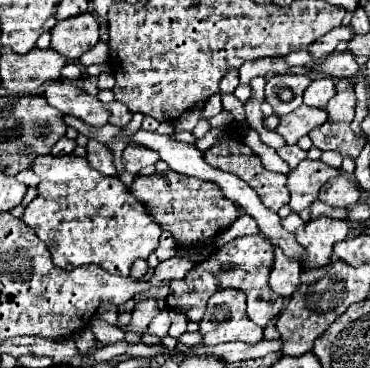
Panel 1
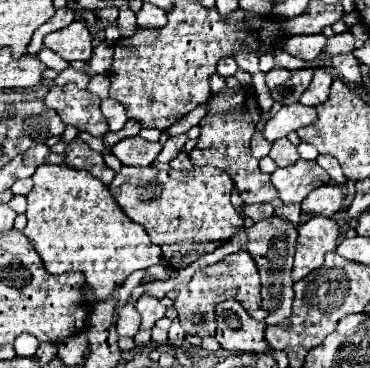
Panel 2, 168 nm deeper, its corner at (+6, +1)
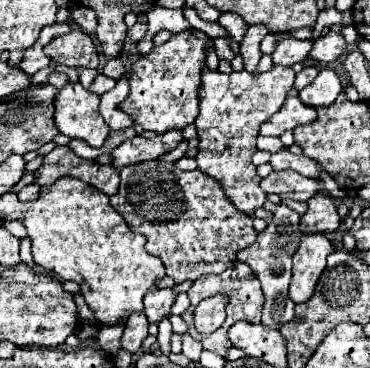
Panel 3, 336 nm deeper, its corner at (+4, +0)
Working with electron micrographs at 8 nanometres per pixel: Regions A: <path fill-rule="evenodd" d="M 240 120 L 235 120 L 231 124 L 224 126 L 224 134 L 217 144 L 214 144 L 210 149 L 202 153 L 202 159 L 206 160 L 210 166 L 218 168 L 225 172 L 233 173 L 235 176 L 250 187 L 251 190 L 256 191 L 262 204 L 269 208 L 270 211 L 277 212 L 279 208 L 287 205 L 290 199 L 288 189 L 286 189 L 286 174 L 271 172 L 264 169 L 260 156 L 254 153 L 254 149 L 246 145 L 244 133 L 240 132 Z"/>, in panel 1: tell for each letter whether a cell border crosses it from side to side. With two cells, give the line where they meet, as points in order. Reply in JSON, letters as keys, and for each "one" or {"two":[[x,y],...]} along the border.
{"A":"one"}

